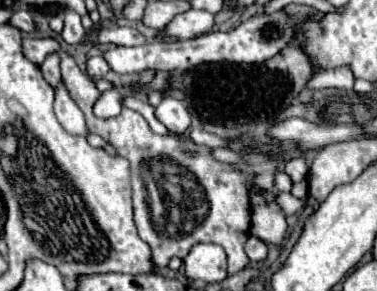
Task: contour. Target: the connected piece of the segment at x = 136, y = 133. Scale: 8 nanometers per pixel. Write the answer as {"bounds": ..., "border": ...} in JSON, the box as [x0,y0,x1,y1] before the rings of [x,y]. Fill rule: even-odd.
{"bounds":[22,37,250,275],"border":[[[24,37],[22,51],[24,57],[36,65],[42,65],[44,59],[54,51],[60,55],[64,87],[68,89],[72,101],[82,109],[88,131],[98,133],[116,149],[120,157],[130,161],[134,223],[138,227],[138,235],[150,245],[152,259],[158,269],[168,267],[172,257],[186,257],[196,243],[222,245],[228,255],[228,275],[244,269],[250,263],[242,249],[248,237],[248,195],[244,175],[234,165],[216,161],[208,147],[198,147],[192,141],[180,139],[178,135],[156,135],[140,113],[126,107],[118,117],[94,117],[94,97],[98,97],[100,91],[94,79],[78,69],[74,59],[60,47],[56,39]],[[184,147],[196,151],[196,155],[184,155]],[[186,189],[190,189],[190,205],[186,203]]]}

